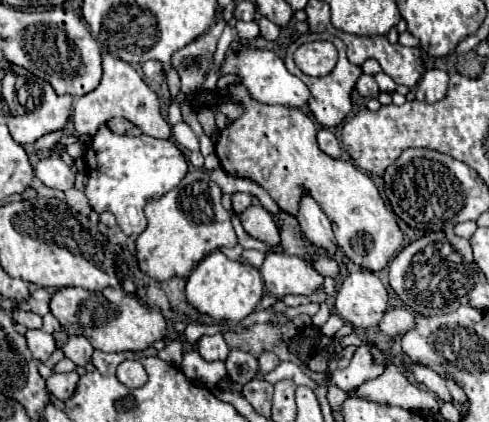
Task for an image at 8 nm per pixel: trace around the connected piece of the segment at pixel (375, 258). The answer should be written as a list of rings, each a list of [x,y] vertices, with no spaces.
[[[242,83],[228,87],[224,93],[198,89],[188,95],[186,101],[192,111],[198,111],[200,107],[214,107],[214,101],[242,103],[244,113],[222,129],[214,143],[214,153],[218,155],[222,169],[234,177],[256,181],[268,191],[282,211],[292,215],[298,213],[298,199],[302,199],[302,195],[314,197],[332,221],[336,243],[348,259],[370,271],[382,271],[388,265],[390,257],[400,249],[404,239],[394,215],[386,209],[374,181],[368,175],[348,161],[328,157],[318,147],[312,117],[296,107],[262,105],[250,97]]]

